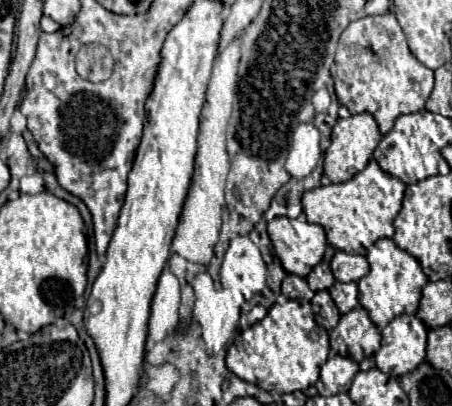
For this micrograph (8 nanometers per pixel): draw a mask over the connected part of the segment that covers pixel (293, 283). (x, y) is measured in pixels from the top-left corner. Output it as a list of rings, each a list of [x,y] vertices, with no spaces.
[[[286,275],[286,279],[282,281],[282,295],[288,299],[304,299],[310,301],[314,297],[314,291],[306,285],[304,277],[296,277],[296,275]]]

